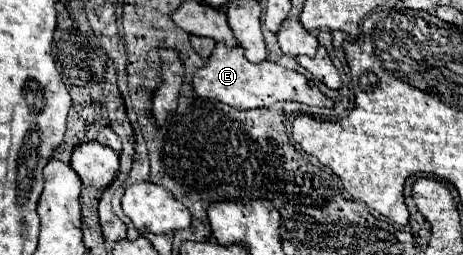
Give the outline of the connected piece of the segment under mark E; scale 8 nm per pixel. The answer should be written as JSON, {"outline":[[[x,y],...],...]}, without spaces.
{"outline":[[[216,44],[208,62],[194,72],[192,86],[200,98],[212,98],[212,100],[230,104],[240,110],[270,106],[280,100],[294,100],[294,102],[304,102],[304,104],[312,104],[312,106],[328,104],[328,98],[304,74],[282,68],[280,64],[274,64],[268,60],[264,60],[260,64],[250,64],[244,58],[244,50],[240,46],[234,46],[228,50],[224,44]]]}

